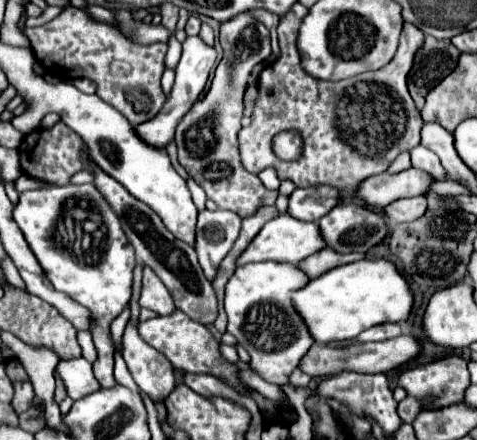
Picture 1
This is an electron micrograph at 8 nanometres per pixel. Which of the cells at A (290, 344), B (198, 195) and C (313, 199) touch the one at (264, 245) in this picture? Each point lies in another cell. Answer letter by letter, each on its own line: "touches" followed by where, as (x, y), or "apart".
A: touches (266, 260)
B: apart
C: touches (298, 219)

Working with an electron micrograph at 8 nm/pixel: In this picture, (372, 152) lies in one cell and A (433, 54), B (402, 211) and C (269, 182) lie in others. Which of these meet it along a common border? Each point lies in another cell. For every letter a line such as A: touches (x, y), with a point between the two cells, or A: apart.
A: touches (407, 84)
B: apart
C: touches (274, 170)

